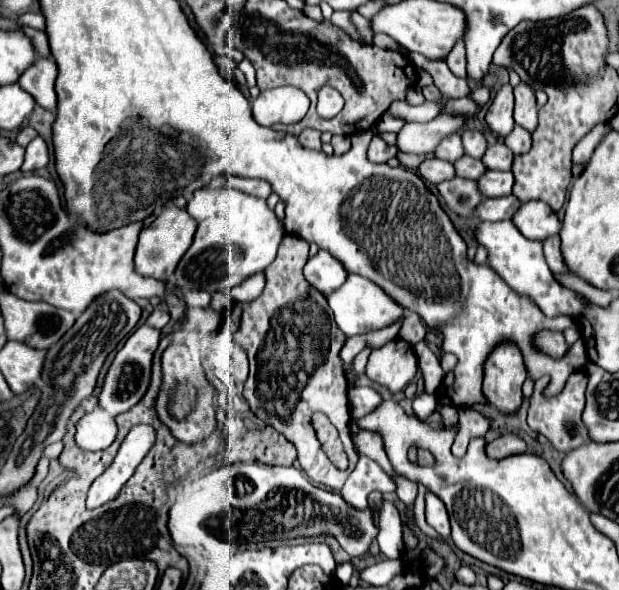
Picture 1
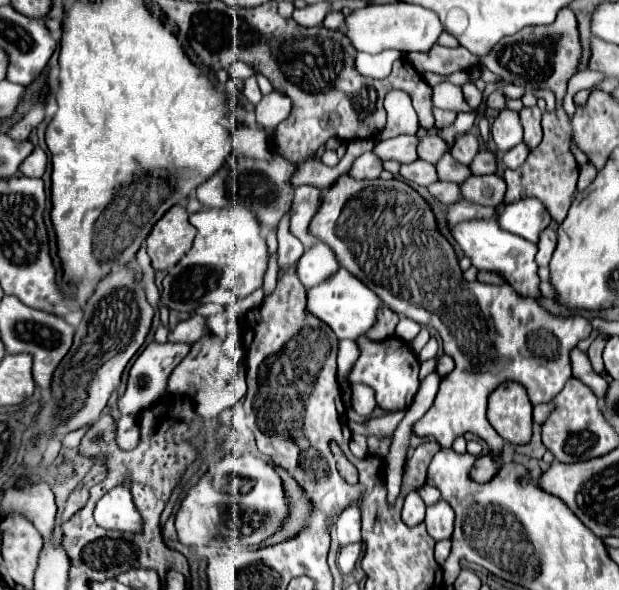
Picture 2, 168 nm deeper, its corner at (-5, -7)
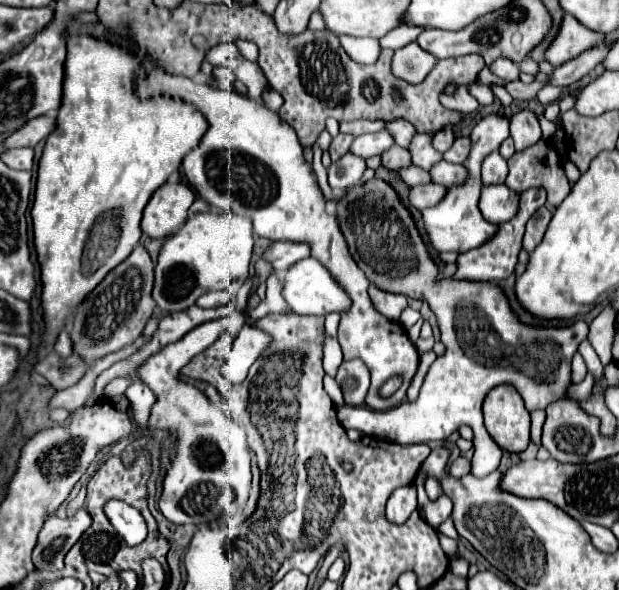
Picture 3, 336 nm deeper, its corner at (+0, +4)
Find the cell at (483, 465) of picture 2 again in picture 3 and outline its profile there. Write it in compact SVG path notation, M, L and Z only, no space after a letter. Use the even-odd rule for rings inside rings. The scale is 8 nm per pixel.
M461 455L459 459L455 459L455 461L451 463L449 473L451 473L453 477L463 477L463 475L471 473L471 461L469 461L465 455Z

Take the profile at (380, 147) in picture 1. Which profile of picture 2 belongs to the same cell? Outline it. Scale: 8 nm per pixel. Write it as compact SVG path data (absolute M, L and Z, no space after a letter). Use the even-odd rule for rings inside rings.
M366 152L354 160L352 168L348 170L348 176L356 180L374 180L380 176L380 172L382 172L382 162L376 160L372 152Z

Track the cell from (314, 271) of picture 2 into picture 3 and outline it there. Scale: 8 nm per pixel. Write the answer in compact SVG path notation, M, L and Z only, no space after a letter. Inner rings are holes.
M281 241L281 243L273 243L267 251L265 251L265 261L269 261L273 265L273 269L281 275L285 273L285 269L289 269L289 265L295 265L297 261L309 257L309 245L301 245L297 241Z

